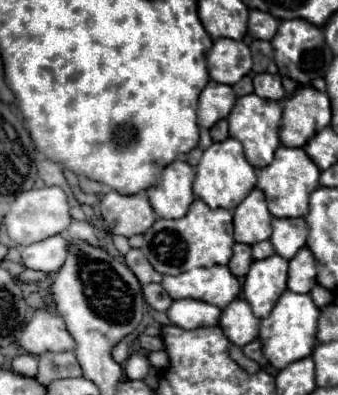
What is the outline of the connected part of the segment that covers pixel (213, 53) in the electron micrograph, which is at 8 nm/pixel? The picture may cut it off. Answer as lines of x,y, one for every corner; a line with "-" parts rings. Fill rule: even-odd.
215,39
207,53
207,69
213,81
235,85
251,71
251,51
243,41

